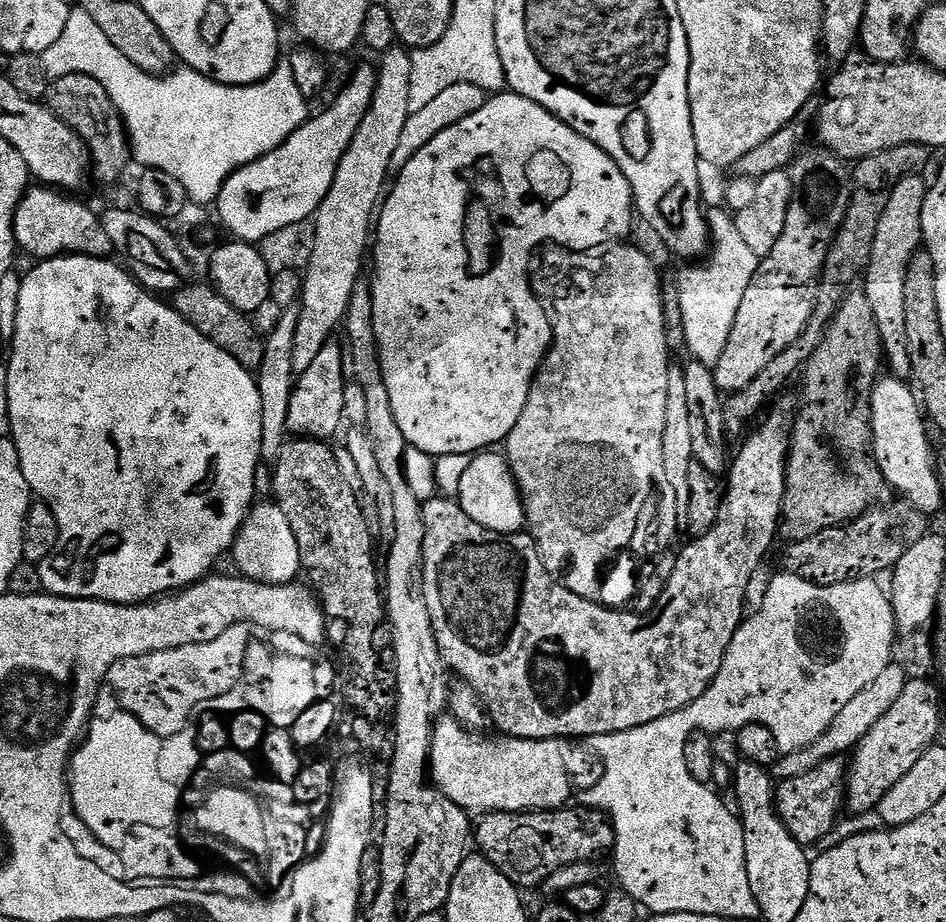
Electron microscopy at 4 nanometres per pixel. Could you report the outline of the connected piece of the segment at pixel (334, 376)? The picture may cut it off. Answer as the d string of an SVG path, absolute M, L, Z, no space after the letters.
M336 342L322 346L314 363L297 375L292 386L290 410L286 413L286 426L293 437L306 440L331 441L331 436L345 423L342 401L346 399L346 352Z

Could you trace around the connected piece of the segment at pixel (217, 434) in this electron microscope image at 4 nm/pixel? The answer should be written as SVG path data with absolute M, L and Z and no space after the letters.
M55 256L55 257L54 257L54 258L53 258L53 259L52 259L52 260L42 260L42 261L39 261L39 263L37 263L37 264L36 264L36 265L35 265L35 266L36 266L36 267L37 267L37 268L32 268L32 269L30 269L30 270L29 270L29 272L28 272L28 276L27 276L27 272L26 272L26 275L25 275L25 276L24 276L24 277L23 277L23 279L22 279L22 294L18 294L18 322L17 322L17 323L16 323L16 329L15 329L15 330L14 330L14 338L13 338L13 339L12 339L12 341L11 341L11 342L10 342L10 348L12 348L12 357L10 357L10 358L9 358L9 360L8 360L8 361L6 361L6 367L7 367L7 369L8 369L8 393L9 393L9 394L10 394L10 426L11 426L11 427L12 427L12 434L11 434L11 437L10 437L10 439L11 439L11 441L12 441L12 443L13 443L13 444L15 444L15 445L16 445L16 449L17 449L17 450L18 450L18 458L19 458L19 459L20 459L20 461L21 461L21 462L22 462L22 474L26 474L26 482L27 482L27 483L28 483L28 486L29 486L29 488L31 488L31 489L32 489L32 494L33 494L33 497L36 497L36 498L39 498L39 499L40 499L40 500L41 500L41 501L42 501L42 503L43 503L43 504L45 504L45 505L46 505L46 506L50 506L50 510L51 510L51 511L52 511L52 513L53 513L53 514L54 514L54 518L58 518L58 546L57 546L57 547L56 547L56 549L55 549L55 550L53 550L53 552L52 552L52 553L51 553L51 554L49 554L49 556L47 556L47 558L46 558L46 559L44 559L44 560L43 560L43 562L41 562L41 564L39 564L39 566L38 566L38 567L39 567L39 570L40 570L40 573L41 573L41 574L42 574L42 586L43 586L43 587L44 587L44 592L45 592L45 593L48 593L48 594L51 594L51 595L53 595L53 596L67 596L67 597L68 597L68 599L69 599L69 600L104 600L104 601L106 601L106 603L108 603L108 604L146 604L146 603L149 603L149 602L152 602L152 601L155 601L155 600L156 600L156 599L157 599L157 598L160 598L160 597L163 597L163 596L164 596L164 595L165 595L165 594L172 594L172 593L175 593L175 592L176 592L176 591L177 591L177 590L183 590L183 589L186 589L186 588L191 588L191 587L192 587L192 585L194 585L194 584L196 584L196 583L197 583L197 582L199 582L199 580L202 580L202 579L204 579L204 577L205 577L205 576L207 576L207 575L209 575L209 573L211 573L211 572L212 572L212 571L213 571L213 569L215 569L215 568L212 568L212 567L214 567L214 566L215 566L215 564L216 564L216 563L218 563L218 562L219 562L219 560L220 560L220 555L222 555L222 554L223 554L223 552L224 552L224 555L225 555L225 553L227 553L227 552L228 552L228 551L229 551L229 549L231 549L231 547L232 547L232 543L234 543L234 542L235 542L235 540L236 540L236 534L237 534L237 532L239 532L239 531L240 531L240 527L242 527L242 526L243 526L243 525L244 525L244 519L246 519L246 517L247 517L247 516L248 516L248 514L249 514L249 512L251 512L251 511L252 511L252 509L253 509L253 507L254 507L254 501L255 501L255 500L256 500L256 499L257 499L257 497L256 497L256 498L255 498L255 496L256 496L256 467L258 467L258 466L259 466L259 464L262 464L262 457L261 457L261 455L260 455L260 443L261 443L261 442L262 442L262 398L261 398L261 397L260 397L260 386L259 386L259 383L257 383L257 381L256 381L256 380L255 380L255 379L252 379L252 380L248 380L248 376L250 376L250 372L249 372L249 369L246 369L246 368L244 368L244 367L242 367L242 365L241 365L241 364L239 364L239 362L238 362L238 361L237 361L237 360L235 360L235 359L234 359L234 358L230 358L230 354L229 354L229 353L228 353L228 352L227 352L227 351L226 351L226 350L222 350L222 349L221 349L221 348L219 348L219 347L218 347L218 346L214 346L214 342L210 342L210 338L206 338L206 337L205 337L205 336L203 336L203 335L202 335L202 334L201 334L201 332L200 332L200 331L198 331L198 329L197 329L197 328L195 328L195 327L194 327L194 326L190 326L190 322L186 322L186 318L182 318L182 317L181 317L181 316L180 316L180 315L178 315L178 313L177 313L177 312L175 312L175 310L173 310L173 308L172 308L172 306L171 306L171 303L168 303L168 302L165 302L165 301L164 301L164 304L163 304L163 302L162 302L162 301L160 301L160 300L163 300L163 299L160 299L160 298L157 298L157 297L156 297L156 296L155 296L155 295L153 295L153 293L151 293L151 292L149 292L149 291L148 291L148 289L147 289L147 288L142 288L142 287L140 287L140 285L139 285L139 284L137 284L137 282L136 282L136 277L135 277L135 275L133 275L133 273L132 273L132 272L131 272L131 271L128 271L128 270L125 270L125 272L123 272L123 270L122 270L122 269L120 269L120 268L119 268L119 266L118 266L118 265L116 265L116 264L111 264L111 263L112 263L112 262L113 262L113 261L112 261L112 260L111 260L111 259L108 259L108 258L101 258L101 257L98 257L98 256Z

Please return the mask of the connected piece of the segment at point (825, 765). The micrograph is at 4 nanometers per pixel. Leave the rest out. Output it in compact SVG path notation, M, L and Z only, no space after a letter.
M835 756L801 774L799 778L786 778L775 785L776 813L786 830L803 846L818 842L830 833L846 808L848 764L844 756Z

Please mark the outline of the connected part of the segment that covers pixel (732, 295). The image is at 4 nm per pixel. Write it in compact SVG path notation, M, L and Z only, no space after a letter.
M727 210L709 211L707 217L710 255L695 266L685 267L688 269L678 279L678 287L687 351L692 351L691 359L715 366L718 358L722 358L726 338L730 338L730 326L734 326L734 318L738 318L738 306L742 306L746 286L750 286L756 273L758 258L738 234L733 213Z

